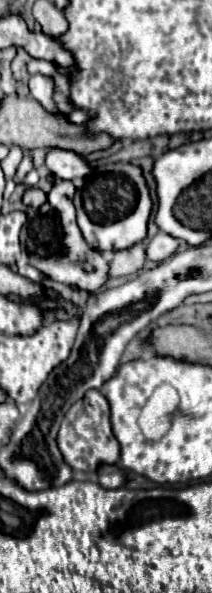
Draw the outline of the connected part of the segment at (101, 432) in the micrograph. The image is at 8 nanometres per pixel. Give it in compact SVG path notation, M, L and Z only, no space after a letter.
M98 390L86 392L86 396L72 404L72 408L66 412L58 432L58 448L74 470L84 472L94 472L98 464L116 464L120 460L120 444L110 426L110 406Z

